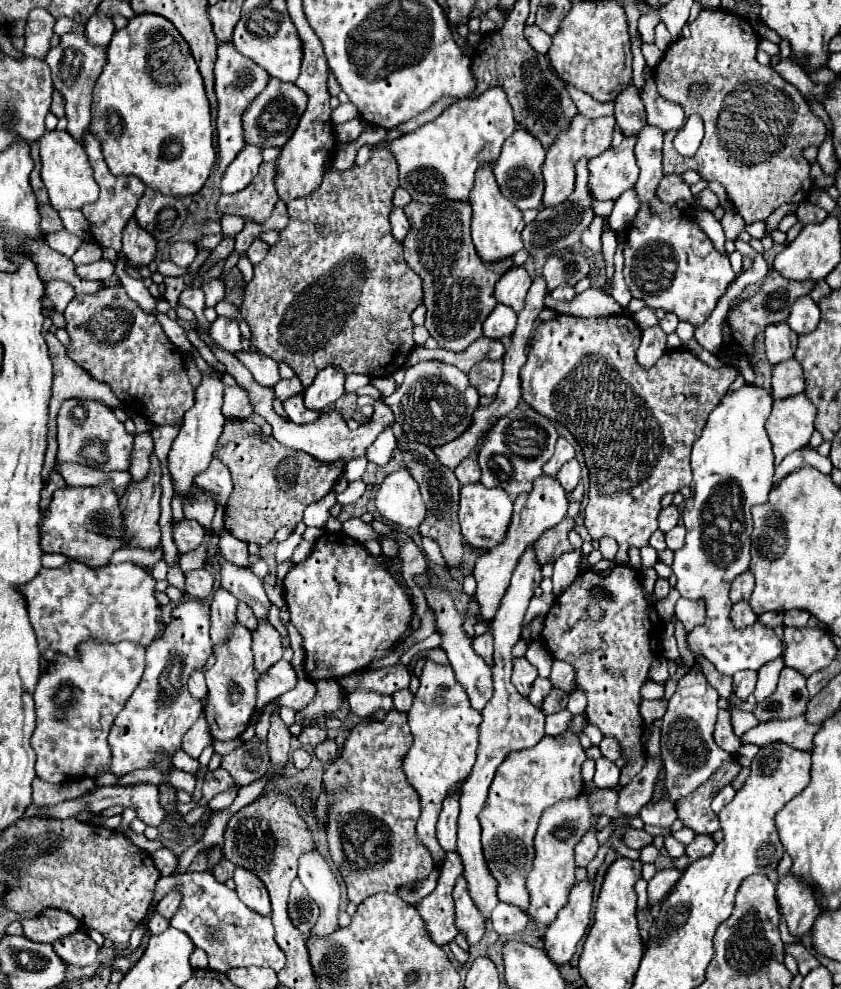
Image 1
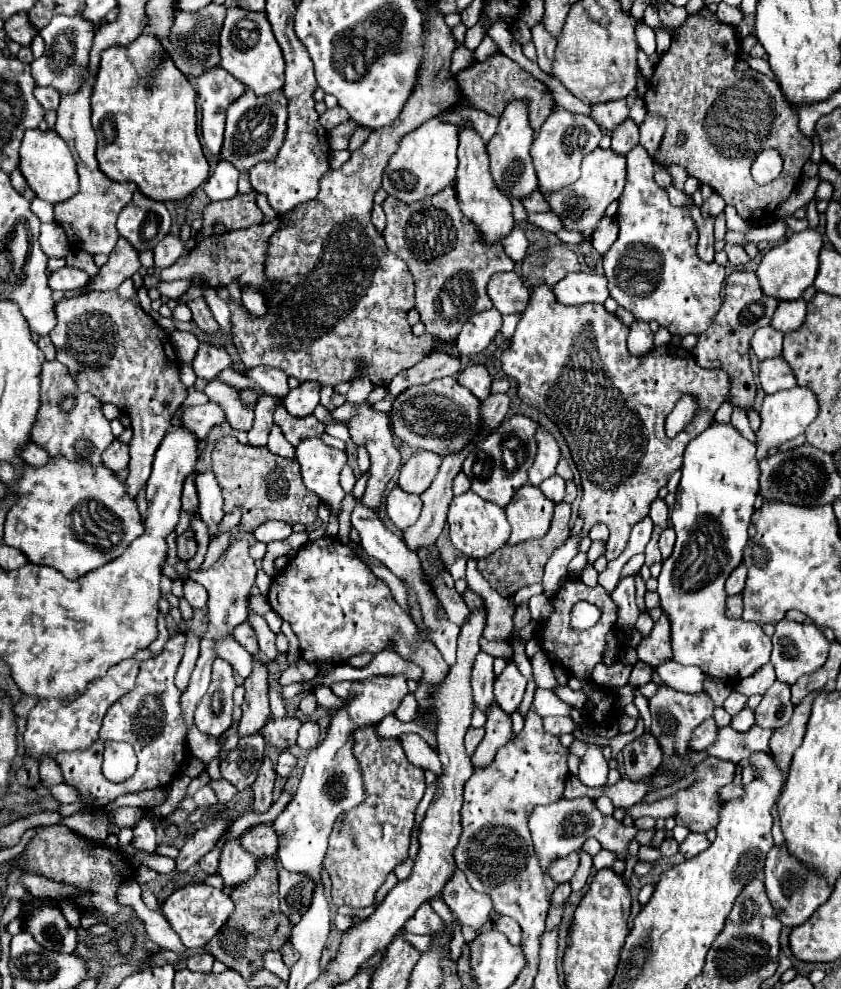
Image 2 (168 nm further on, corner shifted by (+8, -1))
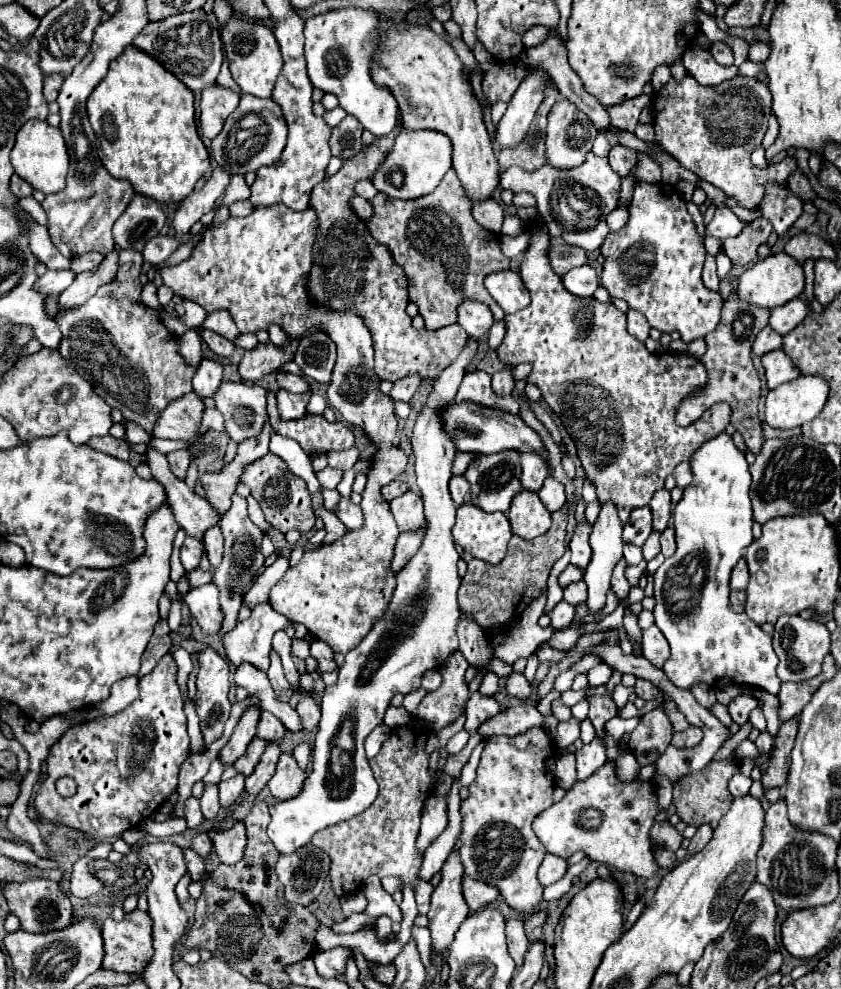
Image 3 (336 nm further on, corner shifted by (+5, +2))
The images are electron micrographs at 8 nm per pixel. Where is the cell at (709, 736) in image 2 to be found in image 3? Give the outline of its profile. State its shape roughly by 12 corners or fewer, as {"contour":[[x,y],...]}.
{"contour":[[688,726],[674,734],[676,748],[694,748],[702,740],[702,730]]}

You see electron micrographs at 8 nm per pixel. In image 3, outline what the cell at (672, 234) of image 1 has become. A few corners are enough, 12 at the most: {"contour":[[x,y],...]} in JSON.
{"contour":[[638,180],[606,236],[602,286],[684,342],[722,296],[702,282],[704,238],[738,236],[718,208],[704,234],[670,184]]}

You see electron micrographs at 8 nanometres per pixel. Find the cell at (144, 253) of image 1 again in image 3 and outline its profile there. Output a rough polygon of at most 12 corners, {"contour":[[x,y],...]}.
{"contour":[[118,250],[98,268],[76,276],[60,308],[78,308],[118,274]]}

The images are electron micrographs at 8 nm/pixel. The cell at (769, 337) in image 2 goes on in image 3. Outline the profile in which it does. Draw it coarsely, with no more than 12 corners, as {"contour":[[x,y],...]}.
{"contour":[[770,326],[758,332],[752,352],[756,356],[782,348],[782,336]]}

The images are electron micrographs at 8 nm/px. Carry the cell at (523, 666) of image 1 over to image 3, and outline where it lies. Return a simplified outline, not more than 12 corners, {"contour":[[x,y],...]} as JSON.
{"contour":[[518,672],[506,678],[510,696],[530,698],[532,684]]}

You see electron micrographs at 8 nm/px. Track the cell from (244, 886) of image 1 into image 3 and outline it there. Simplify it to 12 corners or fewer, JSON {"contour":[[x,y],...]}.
{"contour":[[242,822],[212,840],[222,864],[236,864],[246,850]]}

